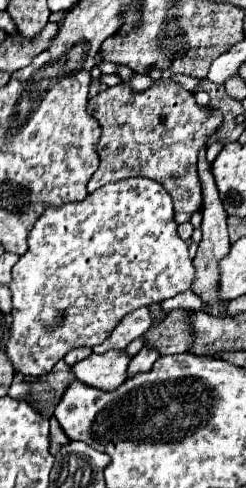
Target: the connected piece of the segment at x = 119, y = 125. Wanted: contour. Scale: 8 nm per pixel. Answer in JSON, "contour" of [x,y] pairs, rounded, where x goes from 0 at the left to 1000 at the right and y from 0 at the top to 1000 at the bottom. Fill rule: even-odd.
{"contour":[[[695,158],[630,166],[589,186],[549,186],[508,170],[443,178],[435,186],[362,203],[354,227],[411,256],[411,338],[354,375],[362,395],[459,371],[598,363],[646,371],[703,404],[720,461],[768,453],[768,445],[817,428],[801,314],[898,260],[907,236],[890,227],[801,215],[793,195],[776,186],[752,186]]]}

